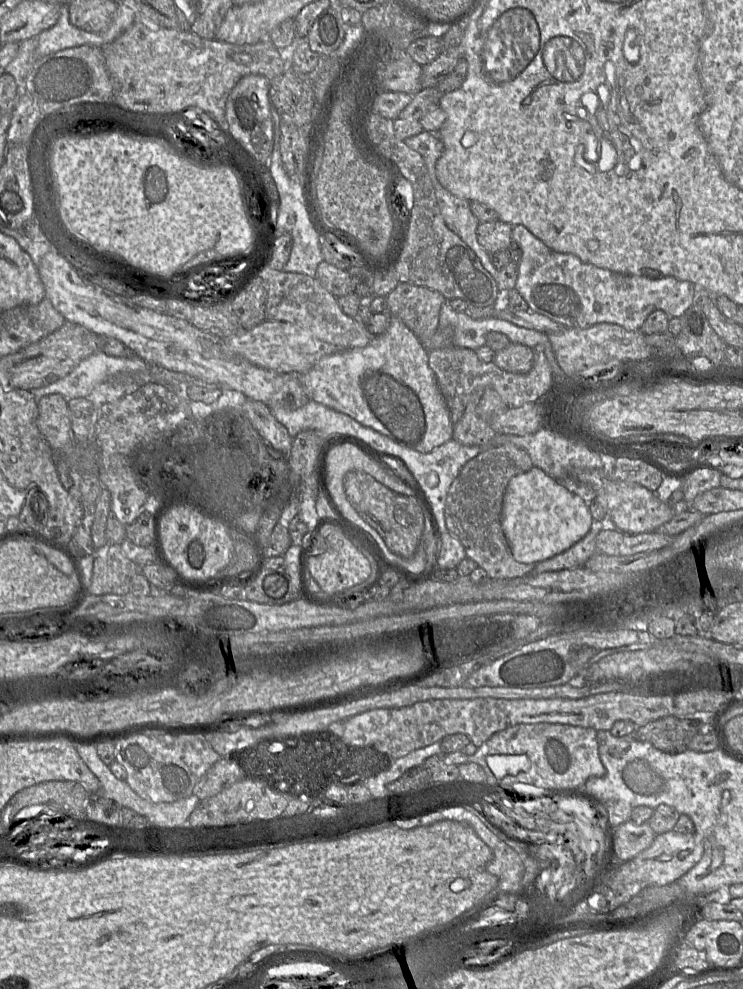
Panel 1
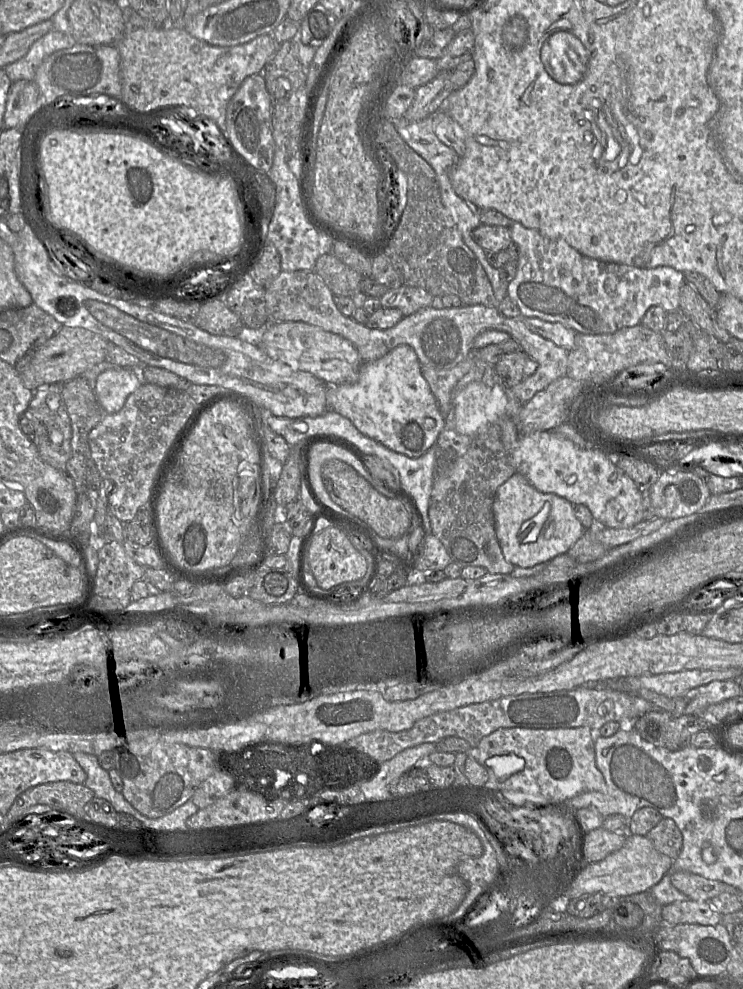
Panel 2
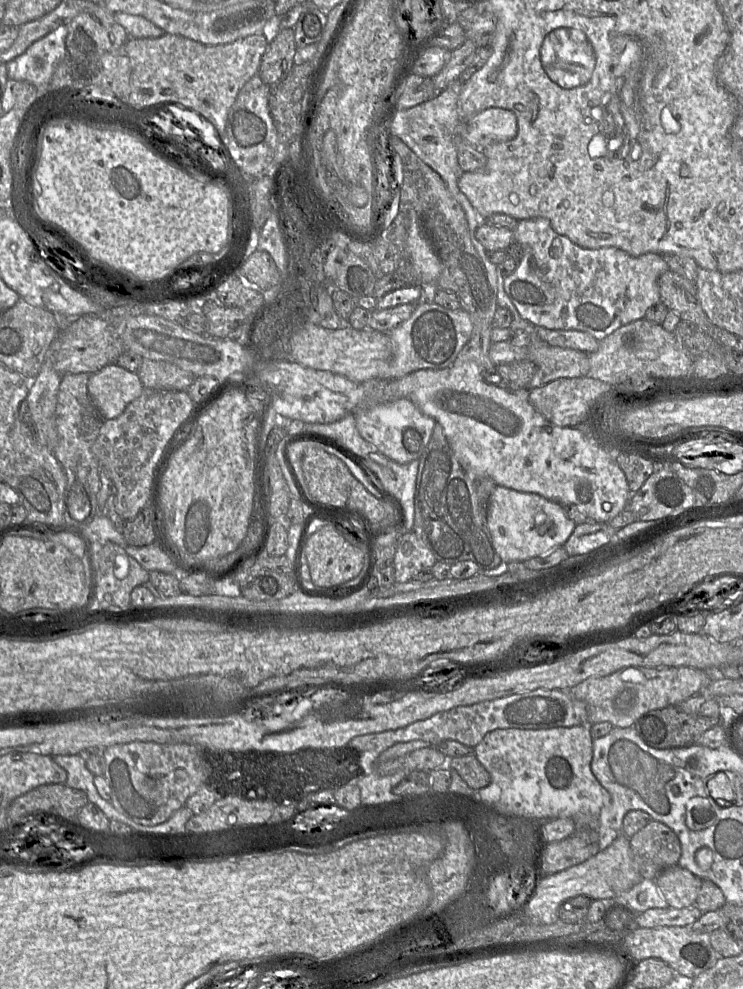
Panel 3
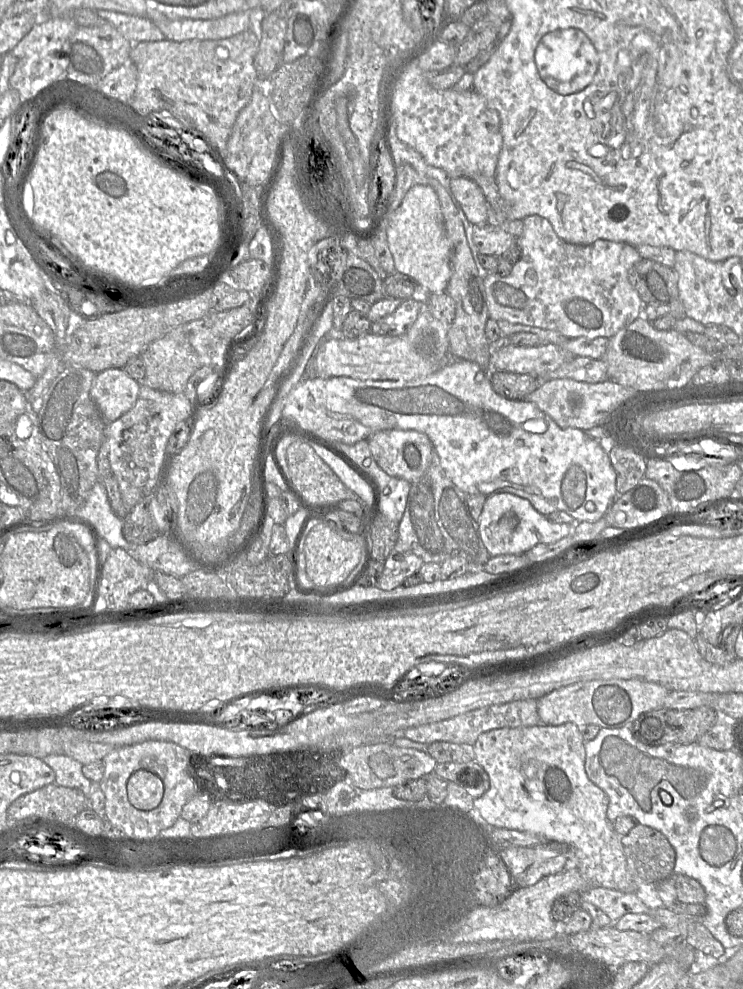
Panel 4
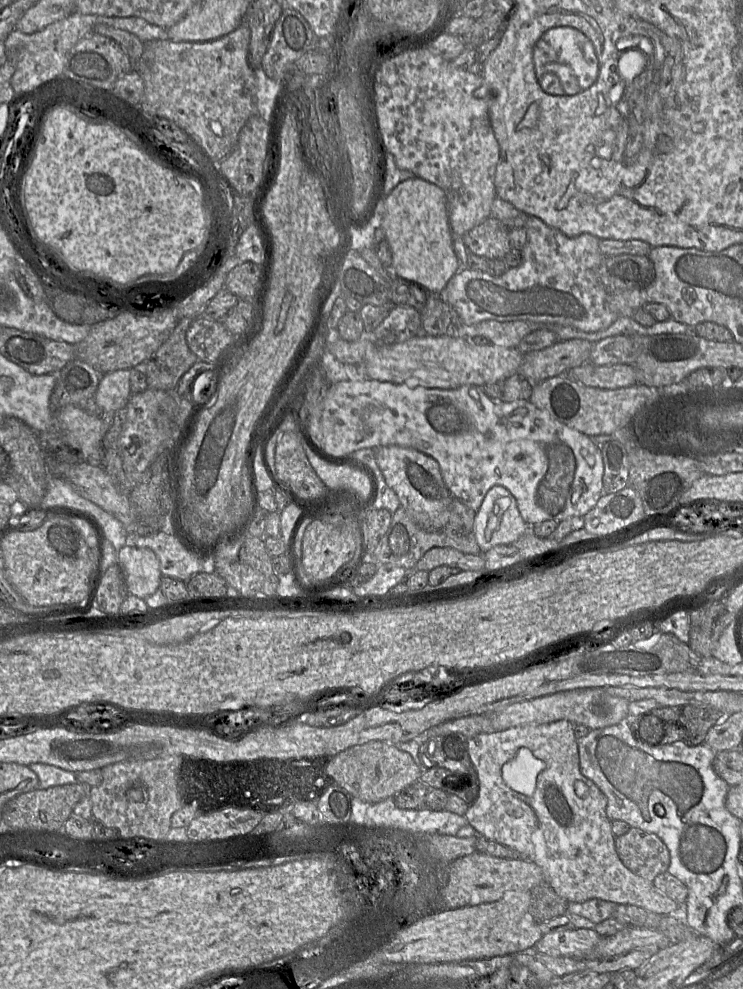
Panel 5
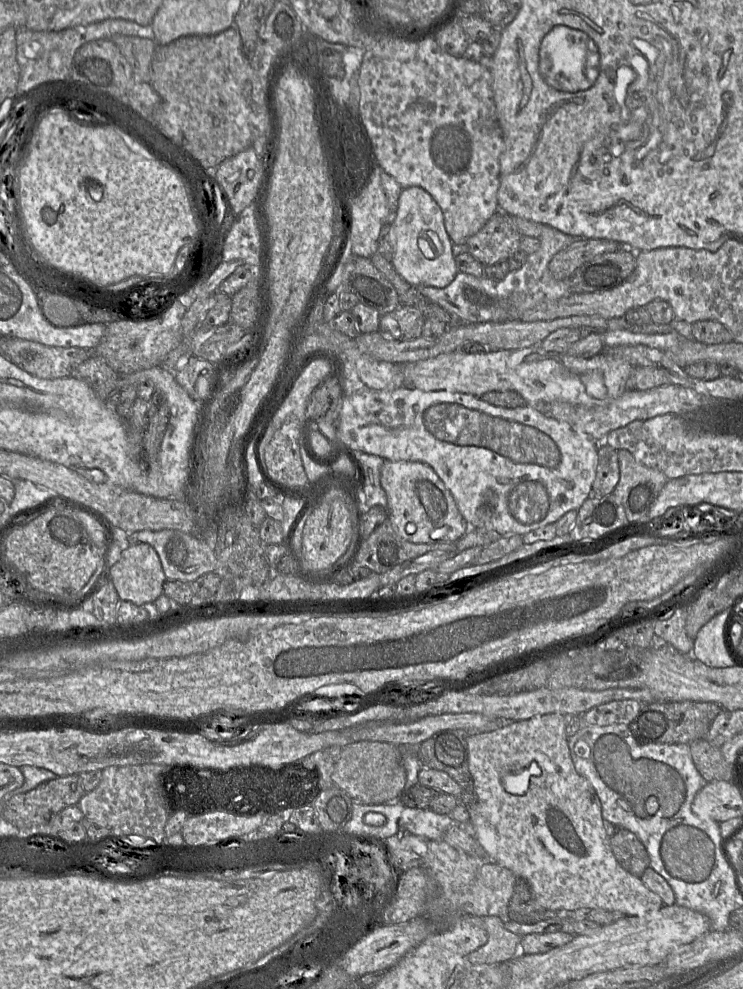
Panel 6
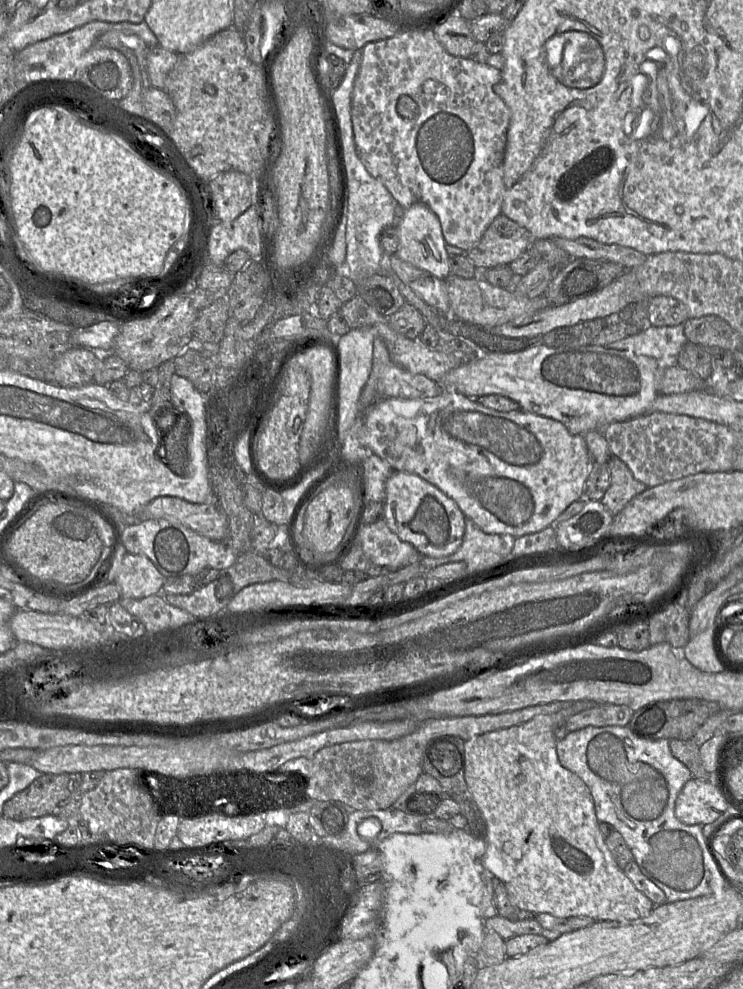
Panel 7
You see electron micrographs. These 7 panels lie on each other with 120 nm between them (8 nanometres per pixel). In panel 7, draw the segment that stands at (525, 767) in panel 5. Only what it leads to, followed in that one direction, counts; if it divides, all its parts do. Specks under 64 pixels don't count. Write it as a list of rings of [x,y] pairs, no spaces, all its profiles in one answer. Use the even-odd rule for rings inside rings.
[[[574,701],[555,714],[539,715],[520,725],[487,732],[464,741],[464,778],[486,823],[484,835],[486,851],[482,857],[482,865],[493,877],[504,884],[511,904],[532,914],[547,913],[558,918],[568,919],[574,916],[587,916],[595,921],[634,922],[647,917],[653,910],[654,904],[635,888],[617,865],[605,844],[605,838],[600,832],[599,821],[595,814],[594,802],[589,788],[581,778],[560,764],[556,752],[555,729],[565,725],[566,720],[572,715],[597,706],[600,705],[593,701]]]

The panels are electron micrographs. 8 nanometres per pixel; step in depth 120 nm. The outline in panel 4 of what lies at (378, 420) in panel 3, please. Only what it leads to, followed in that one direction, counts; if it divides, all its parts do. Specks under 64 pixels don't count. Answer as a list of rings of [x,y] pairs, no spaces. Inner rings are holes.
[[[388,429],[368,439],[369,448],[384,472],[412,483],[427,471],[433,444],[429,437],[416,430]]]

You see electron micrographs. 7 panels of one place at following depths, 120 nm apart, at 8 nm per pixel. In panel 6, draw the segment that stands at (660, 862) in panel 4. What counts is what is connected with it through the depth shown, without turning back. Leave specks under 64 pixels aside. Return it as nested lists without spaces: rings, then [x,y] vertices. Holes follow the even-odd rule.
[[[621,828],[609,838],[609,842],[619,865],[631,875],[641,877],[649,867],[650,859],[639,838],[631,831]]]

